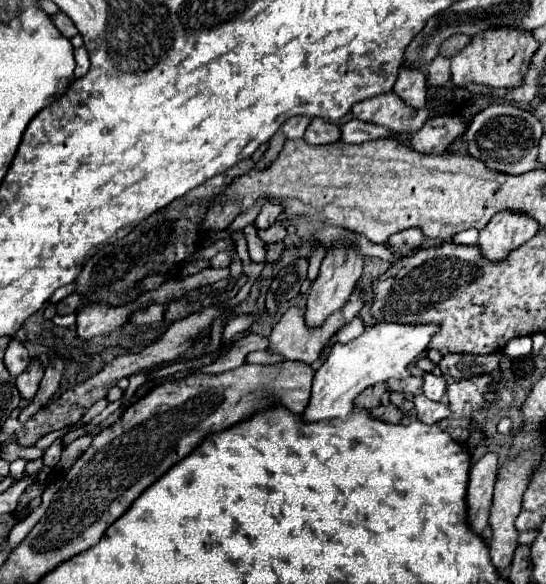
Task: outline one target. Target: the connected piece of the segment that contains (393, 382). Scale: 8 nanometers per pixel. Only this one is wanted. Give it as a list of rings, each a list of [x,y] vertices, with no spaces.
[[[418,369],[418,373],[416,373],[416,375],[412,375],[412,377],[408,377],[408,379],[390,379],[390,381],[388,381],[388,385],[390,385],[390,389],[394,389],[394,391],[402,391],[402,393],[418,395],[418,393],[420,393],[422,375],[424,375],[424,371],[420,371],[420,369]]]

